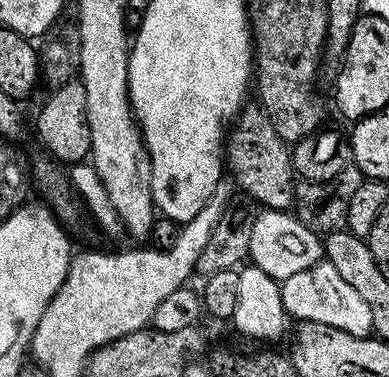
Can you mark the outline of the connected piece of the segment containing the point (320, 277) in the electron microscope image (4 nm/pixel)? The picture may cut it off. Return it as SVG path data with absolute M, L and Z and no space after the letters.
M321 259L314 267L306 271L298 271L298 275L290 275L280 286L282 291L282 303L288 312L289 318L297 322L313 321L329 325L335 329L346 331L355 337L366 337L372 333L372 320L370 319L370 306L342 275L338 275L337 269Z

